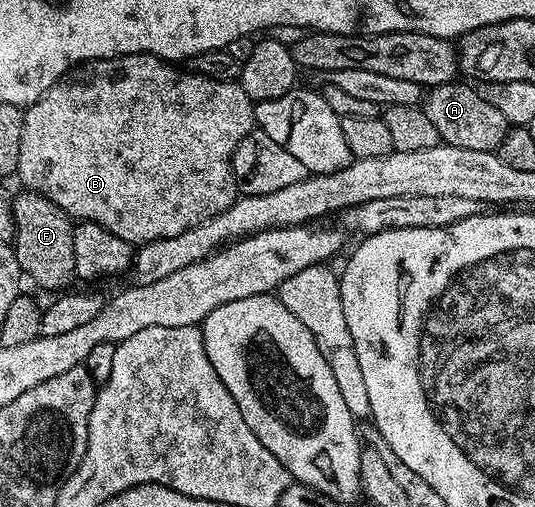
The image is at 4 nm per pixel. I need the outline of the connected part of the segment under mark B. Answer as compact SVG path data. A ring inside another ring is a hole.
M153 54L96 58L93 62L81 62L79 66L73 66L39 100L24 110L22 152L18 152L16 174L18 179L20 178L21 187L35 190L37 194L45 194L51 202L58 204L58 208L62 208L69 218L98 224L127 242L143 244L163 238L177 238L182 232L193 230L200 222L221 214L236 201L238 191L232 175L232 157L238 144L242 144L242 140L254 128L255 121L254 103L237 83L210 80L206 76L191 73L179 65L166 62L163 58L155 58Z

